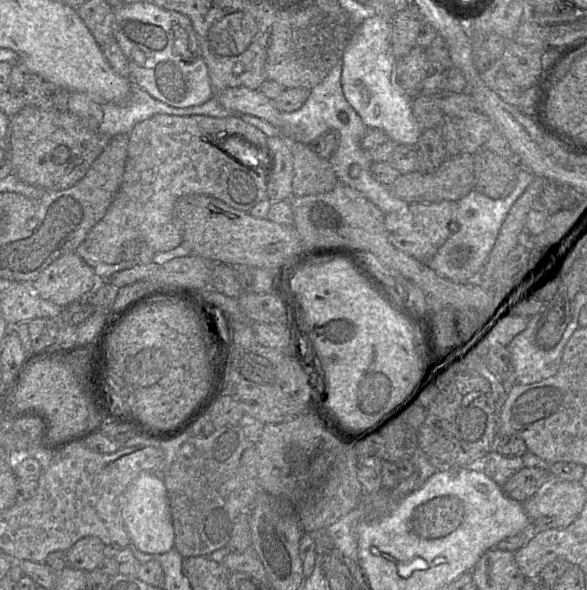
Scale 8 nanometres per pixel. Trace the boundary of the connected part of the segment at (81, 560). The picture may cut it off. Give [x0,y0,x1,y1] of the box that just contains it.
[66,536,105,572]

